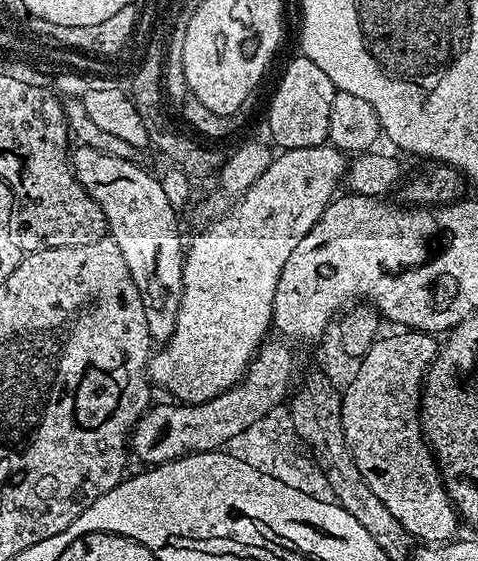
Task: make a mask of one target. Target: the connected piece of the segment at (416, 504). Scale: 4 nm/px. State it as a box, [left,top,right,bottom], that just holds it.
[340,332,458,544]

